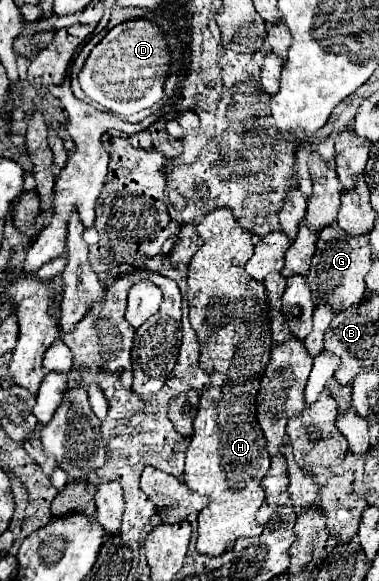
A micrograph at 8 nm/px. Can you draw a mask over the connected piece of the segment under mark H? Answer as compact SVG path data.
M217 208L207 214L201 224L197 224L197 234L203 238L203 246L195 252L187 270L187 300L189 300L189 322L195 328L199 350L201 350L201 368L211 376L211 384L201 392L199 410L193 420L195 432L191 444L187 448L187 464L185 464L185 484L209 498L209 504L199 512L199 536L197 550L205 556L221 556L231 550L241 536L259 536L263 532L255 514L265 502L265 492L261 488L261 480L265 478L271 456L267 450L267 442L263 438L263 430L259 422L255 422L255 396L259 392L259 380L263 378L265 366L271 354L271 330L267 328L267 294L265 284L255 282L255 278L247 276L245 262L253 256L255 244L253 234L239 226L233 212L229 208Z

